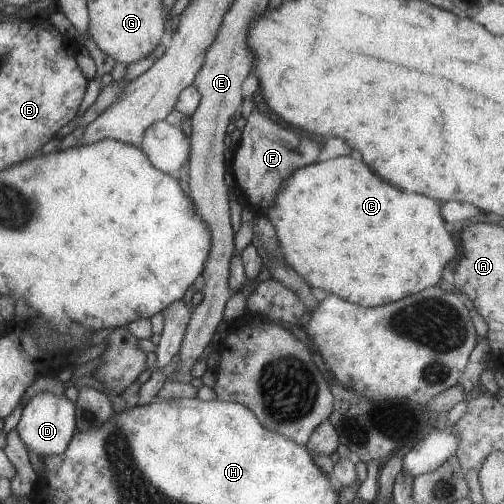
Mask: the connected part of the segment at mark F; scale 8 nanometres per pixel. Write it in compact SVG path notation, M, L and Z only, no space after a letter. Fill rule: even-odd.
M250 112L243 128L243 138L239 139L239 146L232 146L229 150L232 153L230 172L241 192L245 204L253 213L254 218L258 215L265 215L266 210L272 203L275 191L293 170L311 164L317 160L319 144L303 134L297 134L289 128L283 128L277 120L255 112Z

